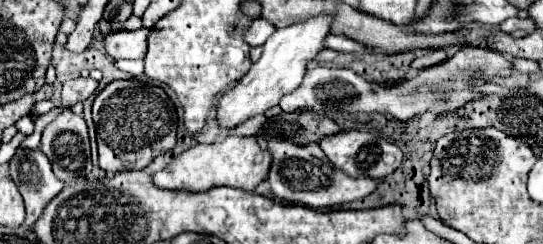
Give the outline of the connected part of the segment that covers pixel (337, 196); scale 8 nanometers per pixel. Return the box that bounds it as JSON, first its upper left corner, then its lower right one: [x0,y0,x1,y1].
[268,140,376,210]

